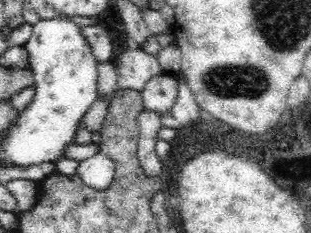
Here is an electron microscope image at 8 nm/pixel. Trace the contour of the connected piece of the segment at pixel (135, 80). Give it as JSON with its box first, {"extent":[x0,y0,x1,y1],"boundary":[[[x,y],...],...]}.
{"extent":[118,46,165,92],"boundary":[[[131,46],[118,57],[118,88],[141,92],[152,76],[165,73],[156,56],[146,54],[144,49],[133,49]]]}

